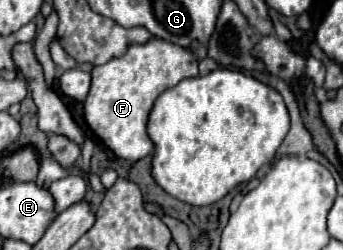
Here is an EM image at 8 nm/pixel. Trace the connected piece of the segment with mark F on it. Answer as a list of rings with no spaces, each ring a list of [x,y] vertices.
[[[151,37],[143,45],[131,43],[121,57],[115,57],[105,65],[93,67],[93,71],[91,71],[91,77],[93,77],[91,91],[89,91],[89,95],[85,99],[85,121],[91,127],[91,131],[117,157],[127,159],[127,161],[137,161],[137,159],[149,155],[151,149],[153,149],[153,143],[151,143],[151,139],[147,135],[147,119],[149,119],[149,111],[151,111],[155,99],[165,89],[175,87],[181,79],[195,77],[195,75],[197,75],[197,59],[195,59],[195,55],[191,51],[187,51],[187,49],[175,45],[175,43],[167,43],[163,39],[157,39],[157,37]]]

